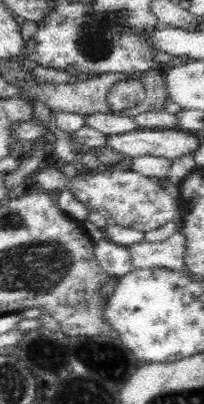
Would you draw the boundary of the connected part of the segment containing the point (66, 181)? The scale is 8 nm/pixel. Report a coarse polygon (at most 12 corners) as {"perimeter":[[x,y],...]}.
{"perimeter":[[48,164],[43,190],[69,190],[106,224],[142,233],[178,215],[165,183],[127,166],[68,178]]}

